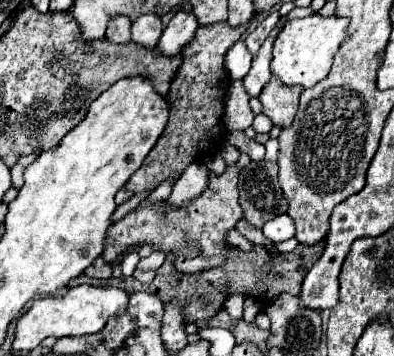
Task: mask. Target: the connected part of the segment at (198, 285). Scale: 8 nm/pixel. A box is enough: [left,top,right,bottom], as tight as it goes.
[101,241,325,323]

